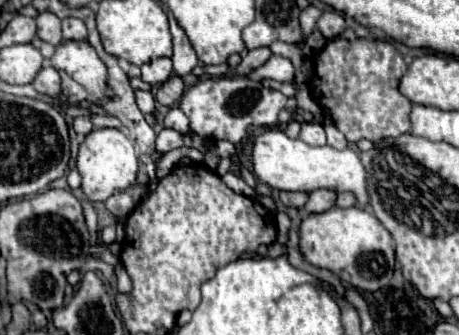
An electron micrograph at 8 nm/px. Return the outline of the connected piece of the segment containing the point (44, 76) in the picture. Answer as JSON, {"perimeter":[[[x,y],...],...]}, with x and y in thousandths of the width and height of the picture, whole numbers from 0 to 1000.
{"perimeter":[[[109,194],[92,200],[87,218],[78,224],[70,260],[83,278],[109,284],[118,301],[126,301],[126,290],[131,290],[131,224],[126,224],[126,212],[118,200],[109,200]]]}

